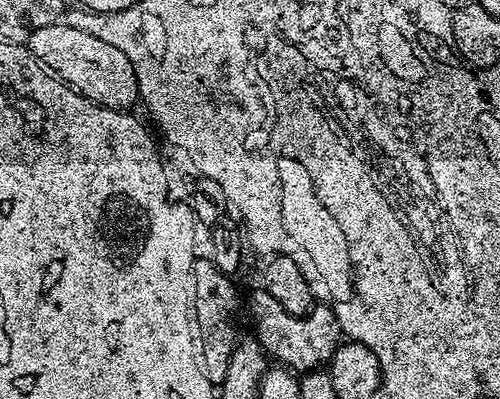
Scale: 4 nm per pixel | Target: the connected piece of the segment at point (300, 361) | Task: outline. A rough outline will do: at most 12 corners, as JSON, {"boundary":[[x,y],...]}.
{"boundary":[[257,290],[255,339],[296,374],[327,365],[342,343],[334,310],[305,316]]}

